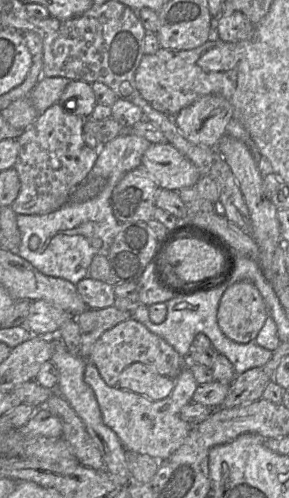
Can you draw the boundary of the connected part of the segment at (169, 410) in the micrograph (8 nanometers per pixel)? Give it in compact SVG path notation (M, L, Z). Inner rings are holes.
M90 361L86 362L84 381L95 394L104 424L114 431L125 450L149 455L158 461L166 460L181 446L193 427L180 417L182 407L192 402L198 386L189 367L185 367L174 380L175 386L172 392L158 401L123 390L118 386L107 385L96 366Z

